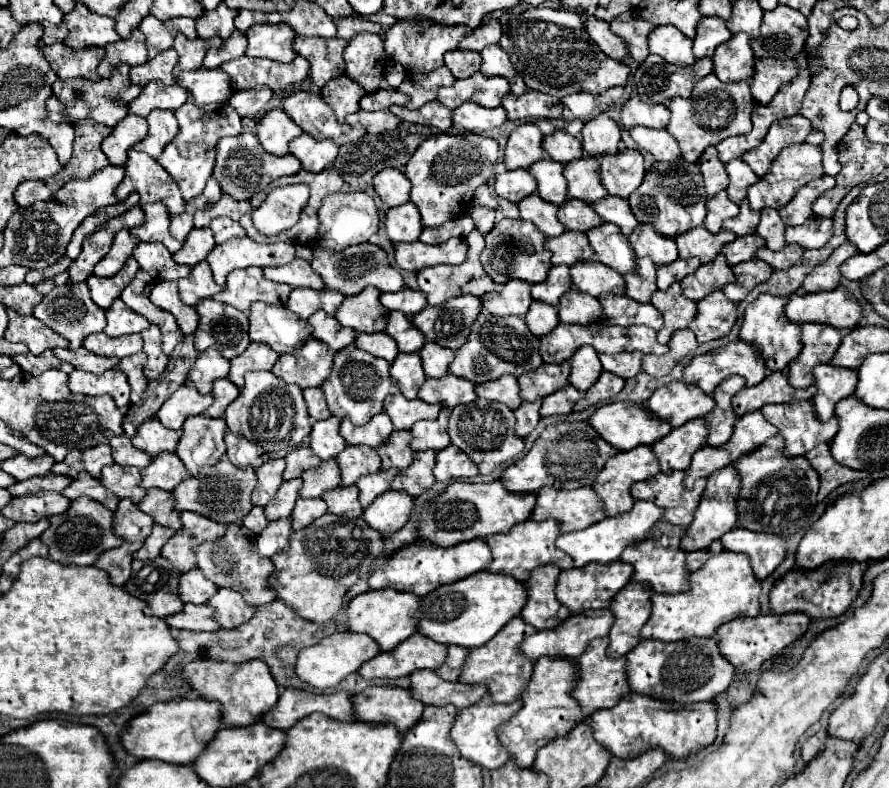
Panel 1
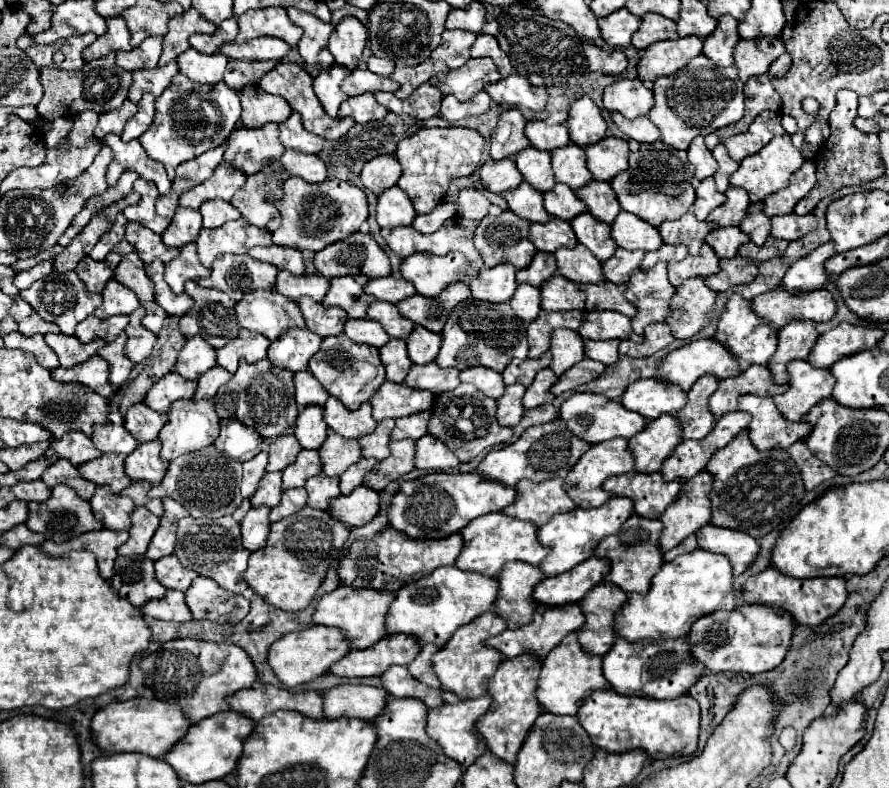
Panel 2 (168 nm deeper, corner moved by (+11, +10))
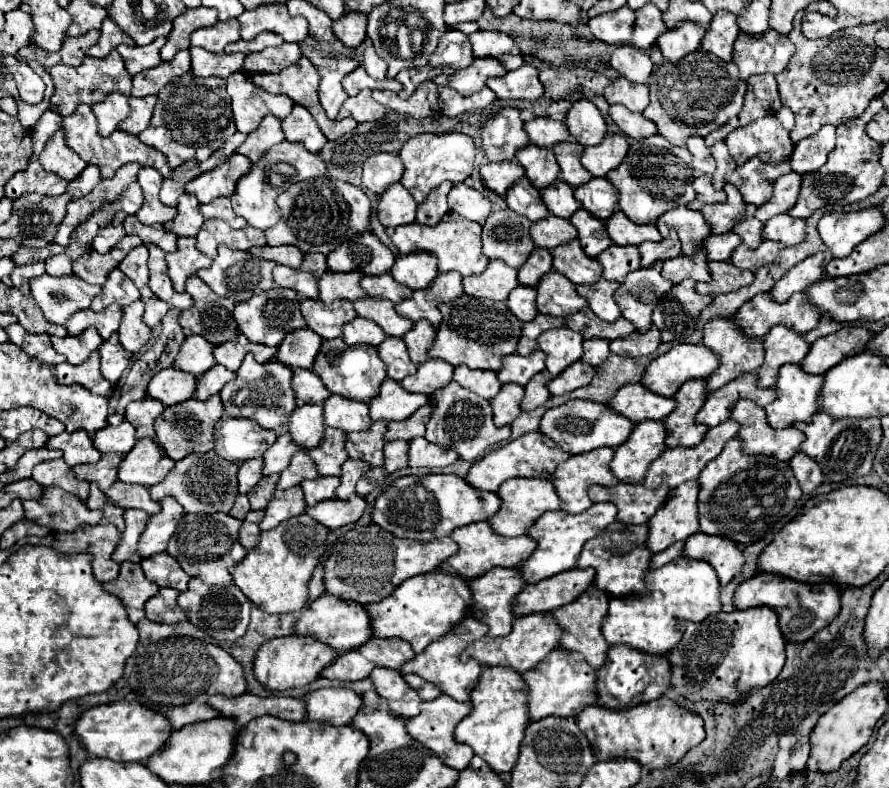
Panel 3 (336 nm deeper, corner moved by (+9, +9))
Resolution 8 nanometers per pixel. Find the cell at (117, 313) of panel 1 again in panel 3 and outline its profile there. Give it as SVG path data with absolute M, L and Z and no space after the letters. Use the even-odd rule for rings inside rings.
M115 268L107 274L107 282L103 284L101 294L95 296L95 300L91 302L91 308L103 310L109 304L125 306L125 304L135 302L137 298L139 298L139 290L135 288L135 284L127 276L123 276L119 268Z

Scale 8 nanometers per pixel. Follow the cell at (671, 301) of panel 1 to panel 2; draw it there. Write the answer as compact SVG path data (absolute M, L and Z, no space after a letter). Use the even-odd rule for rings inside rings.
M657 263L653 269L637 269L627 285L627 299L637 305L637 315L631 319L633 331L643 335L645 327L655 321L665 321L671 313L671 299L677 289L667 279L667 265Z

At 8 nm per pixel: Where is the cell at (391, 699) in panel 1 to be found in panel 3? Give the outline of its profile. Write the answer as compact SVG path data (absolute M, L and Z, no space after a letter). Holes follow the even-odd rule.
M323 688L305 696L307 718L335 726L349 724L359 710L359 694L347 688Z

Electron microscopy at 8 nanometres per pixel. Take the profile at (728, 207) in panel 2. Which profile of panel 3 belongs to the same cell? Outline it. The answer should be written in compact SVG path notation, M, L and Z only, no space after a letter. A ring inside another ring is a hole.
M725 184L723 190L727 194L725 202L721 202L721 204L707 204L707 206L701 208L701 214L709 222L713 234L729 232L743 218L745 206L747 206L743 202L743 198L741 198L741 192L735 186Z

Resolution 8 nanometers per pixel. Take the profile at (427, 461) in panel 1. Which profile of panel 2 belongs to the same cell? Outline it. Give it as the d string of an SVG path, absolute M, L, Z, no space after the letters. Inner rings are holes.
M401 439L391 443L391 455L373 467L369 475L365 477L365 485L383 491L389 483L401 479L403 475L411 473L415 469L415 441L413 439Z

